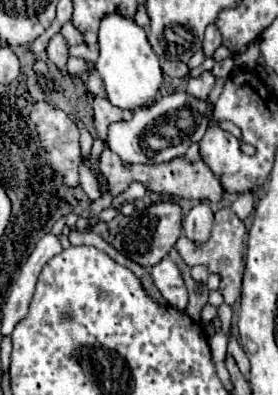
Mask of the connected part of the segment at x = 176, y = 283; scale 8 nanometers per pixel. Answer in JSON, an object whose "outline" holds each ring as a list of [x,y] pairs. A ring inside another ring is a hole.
{"outline":[[[162,259],[158,265],[152,267],[152,279],[162,297],[178,311],[186,309],[188,303],[188,293],[182,281],[182,275],[172,259]]]}

